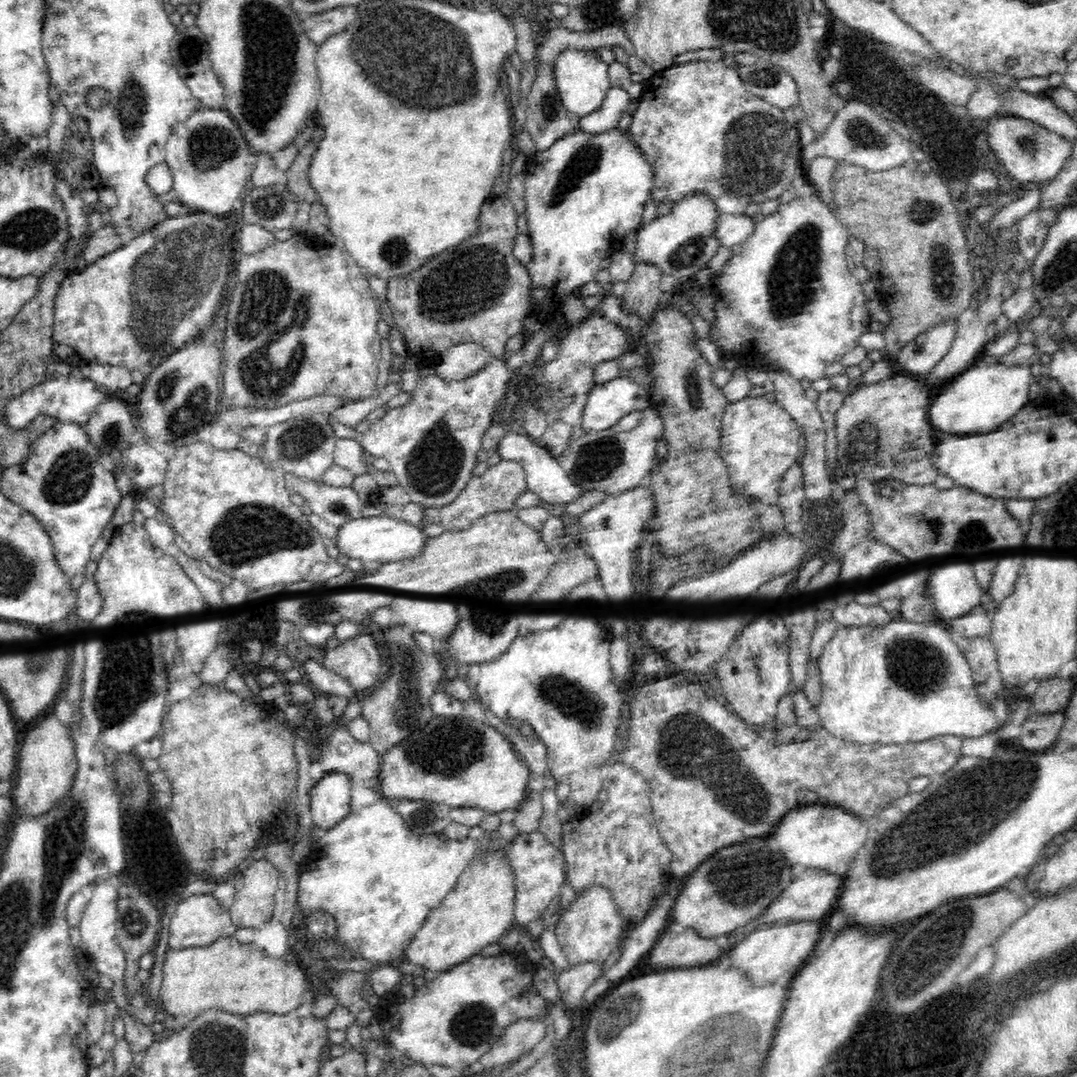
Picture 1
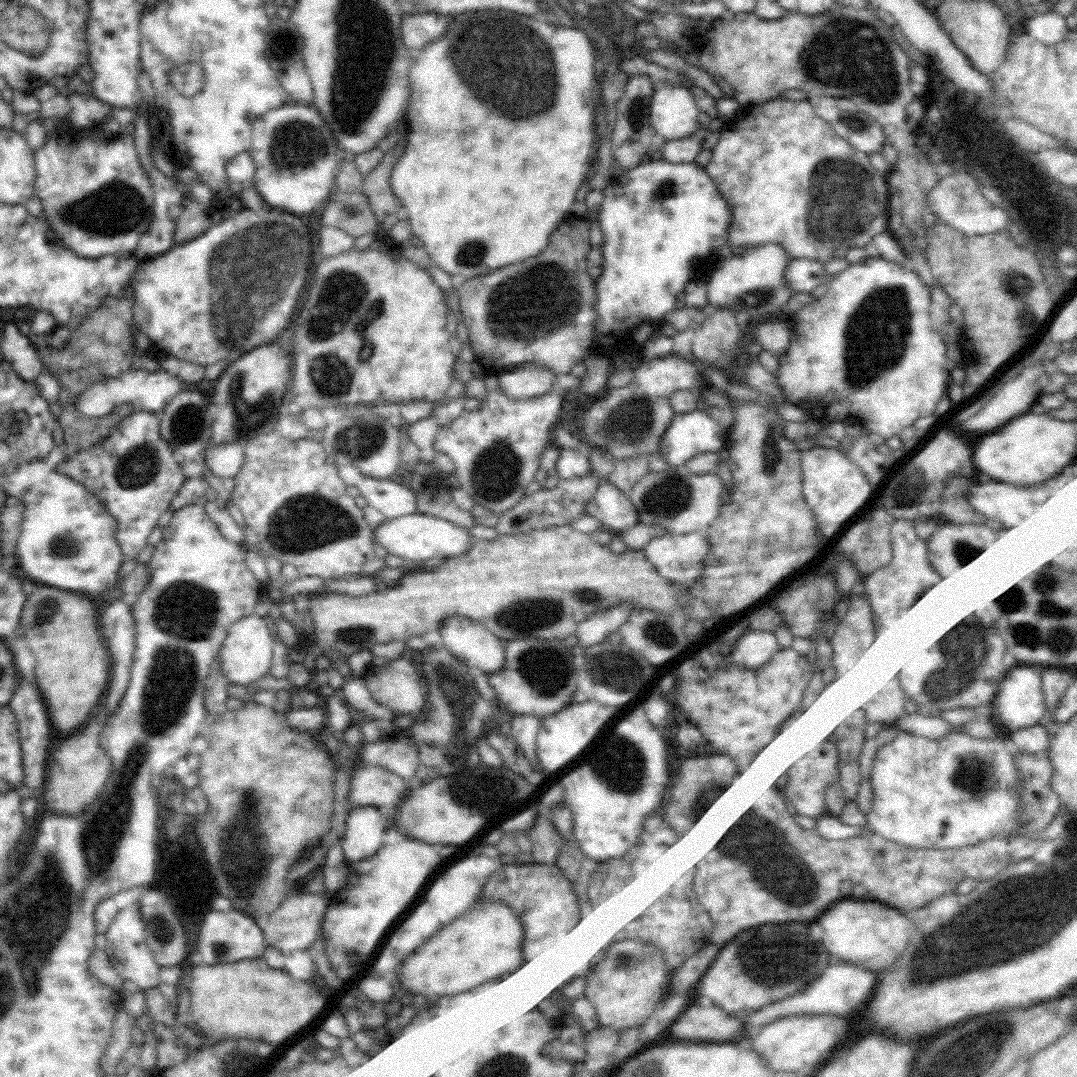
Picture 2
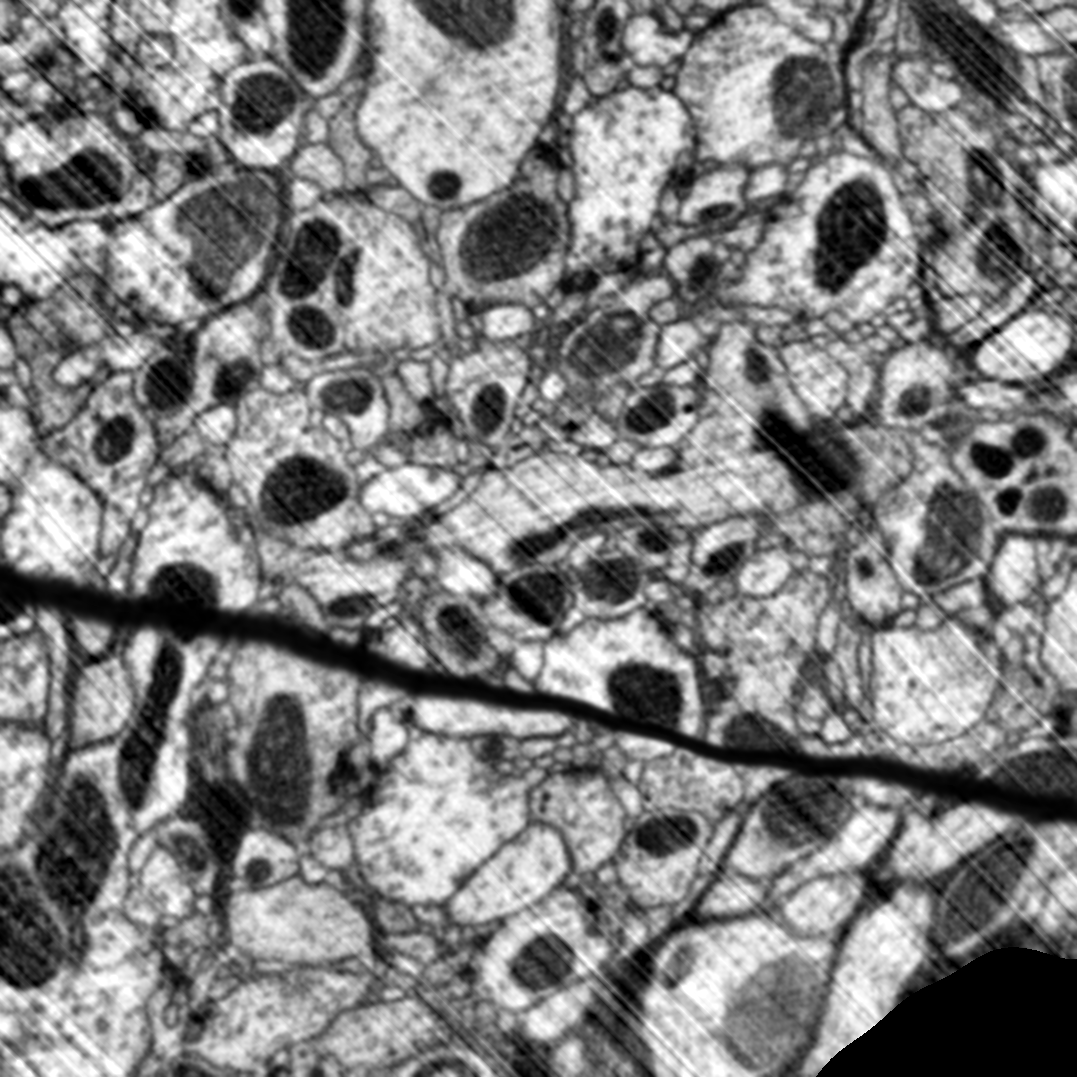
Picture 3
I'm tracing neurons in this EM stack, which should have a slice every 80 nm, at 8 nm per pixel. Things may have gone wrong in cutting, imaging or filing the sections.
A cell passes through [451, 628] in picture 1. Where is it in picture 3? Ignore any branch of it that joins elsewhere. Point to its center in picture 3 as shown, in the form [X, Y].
[457, 572]

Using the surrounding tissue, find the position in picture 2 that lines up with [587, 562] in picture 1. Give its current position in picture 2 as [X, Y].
[656, 586]

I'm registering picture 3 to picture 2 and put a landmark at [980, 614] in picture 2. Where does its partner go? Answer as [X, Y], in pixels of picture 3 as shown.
[967, 482]

